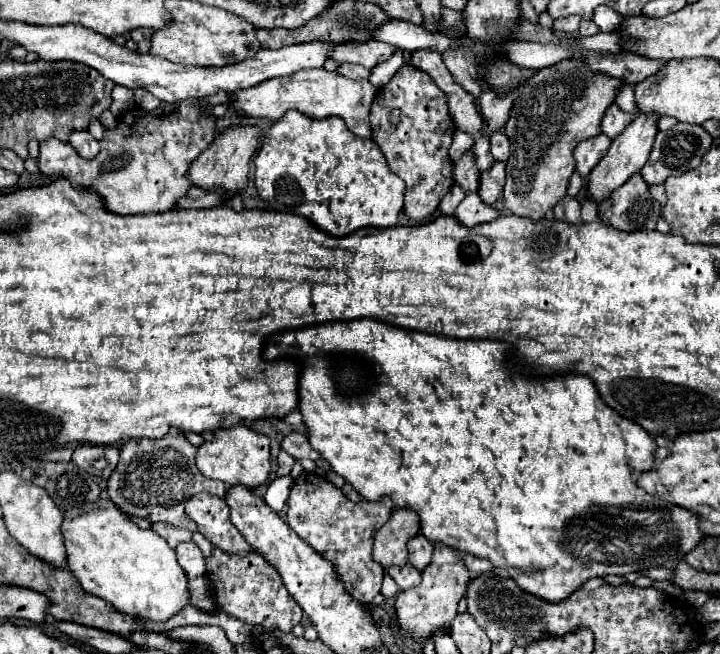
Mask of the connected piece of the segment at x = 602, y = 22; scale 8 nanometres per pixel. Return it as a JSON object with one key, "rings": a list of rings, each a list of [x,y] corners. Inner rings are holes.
{"rings":[[[600,7],[594,13],[594,23],[602,29],[602,31],[616,31],[622,25],[624,17],[620,13],[616,13],[614,9],[608,7]]]}

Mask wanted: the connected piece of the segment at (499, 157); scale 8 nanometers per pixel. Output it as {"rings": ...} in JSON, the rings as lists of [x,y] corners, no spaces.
{"rings":[[[494,133],[490,137],[490,153],[496,161],[506,161],[508,159],[508,137],[504,133]]]}

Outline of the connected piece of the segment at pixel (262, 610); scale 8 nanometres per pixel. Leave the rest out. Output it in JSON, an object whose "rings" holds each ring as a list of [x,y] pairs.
{"rings":[[[214,547],[212,555],[206,559],[206,575],[214,585],[218,609],[244,623],[262,625],[266,633],[274,633],[276,629],[280,633],[290,633],[292,627],[302,621],[304,613],[296,601],[292,601],[292,595],[288,595],[276,569],[272,569],[272,565],[268,565],[264,557],[254,551],[246,557],[224,553],[220,547]]]}

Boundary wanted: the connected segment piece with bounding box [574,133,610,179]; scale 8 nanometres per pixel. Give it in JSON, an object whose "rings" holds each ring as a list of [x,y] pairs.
{"rings":[[[602,133],[592,137],[592,139],[586,139],[586,141],[580,141],[578,147],[574,149],[574,159],[576,159],[576,173],[580,173],[582,179],[588,179],[590,171],[594,169],[594,165],[604,157],[604,153],[608,151],[610,147],[610,139],[604,137]]]}

